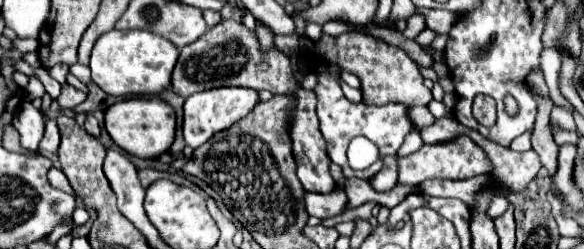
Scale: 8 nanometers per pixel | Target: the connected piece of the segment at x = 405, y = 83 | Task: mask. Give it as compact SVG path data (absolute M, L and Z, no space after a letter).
M322 34L320 40L314 42L314 54L322 60L332 60L340 68L356 74L362 82L364 90L364 104L370 106L384 106L390 102L404 102L408 106L428 104L432 100L432 92L422 84L422 76L418 64L410 60L404 50L390 46L388 42L372 36L372 34L342 34L342 36L328 36Z

